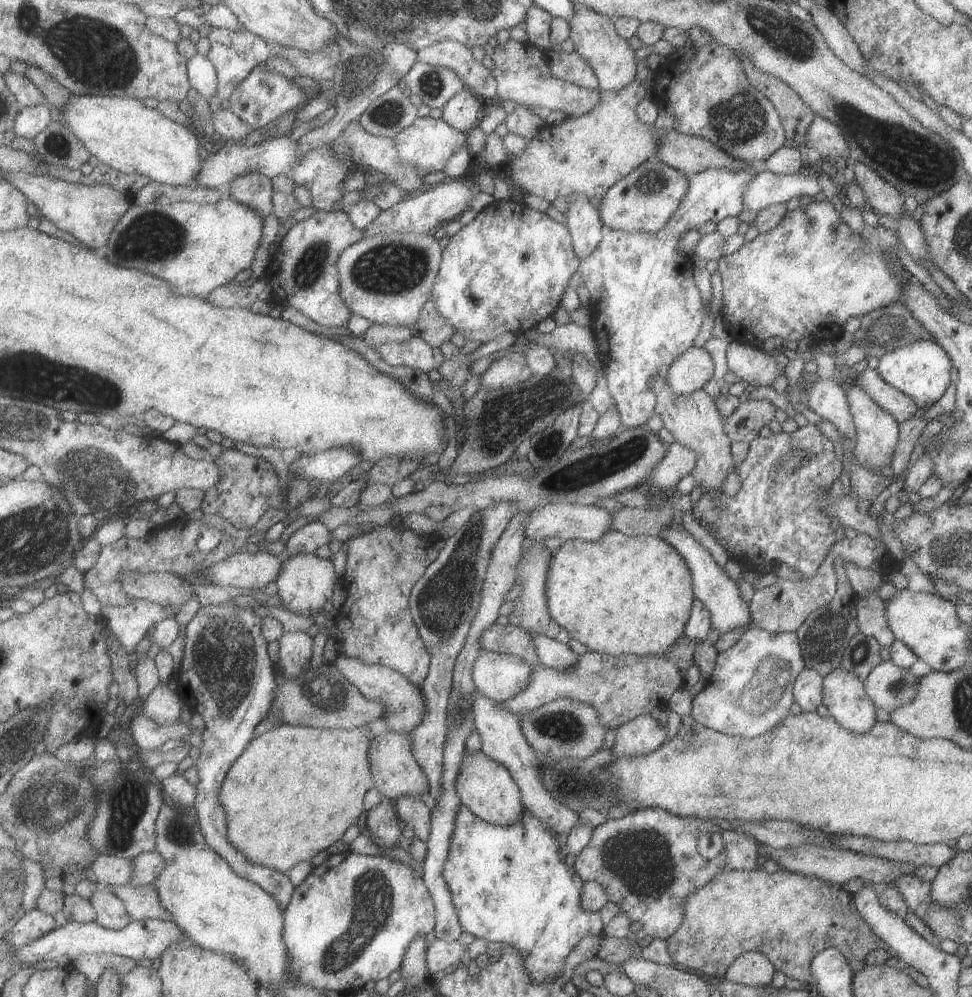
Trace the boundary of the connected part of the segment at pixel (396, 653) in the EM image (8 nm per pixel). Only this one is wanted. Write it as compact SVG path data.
M400 523L376 525L371 532L351 537L347 546L346 567L342 583L346 589L346 601L334 610L336 644L343 646L341 654L361 659L365 664L380 664L402 674L412 685L419 688L430 665L430 656L418 635L411 618L407 597L411 587L421 578L427 565L443 548L445 540L436 536L419 536L415 531Z

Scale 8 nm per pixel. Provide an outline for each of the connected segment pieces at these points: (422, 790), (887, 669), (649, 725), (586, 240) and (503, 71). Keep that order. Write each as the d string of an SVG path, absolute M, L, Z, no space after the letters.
M386 731L370 738L369 744L370 773L374 779L374 788L381 797L395 802L404 794L425 798L428 788L421 767L415 762L410 751L410 738L393 731Z
M890 660L881 661L863 680L865 694L876 707L889 714L915 696L918 678Z
M639 715L616 728L614 743L610 750L617 757L646 755L662 746L666 740L666 732L666 726L663 728L659 720L653 719L650 715Z
M567 195L569 203L565 215L565 226L570 234L573 252L580 261L587 258L602 239L604 227L597 209L587 201L585 195Z
M509 39L504 43L497 43L494 47L491 59L493 61L492 67L489 69L491 76L496 82L496 101L510 100L517 105L524 107L545 108L547 111L560 110L567 117L574 117L581 113L586 113L591 106L593 106L599 98L599 90L596 88L586 89L585 87L578 87L576 84L568 83L558 78L555 78L548 69L548 66L543 63L543 52L535 48L532 44L526 42L517 42Z

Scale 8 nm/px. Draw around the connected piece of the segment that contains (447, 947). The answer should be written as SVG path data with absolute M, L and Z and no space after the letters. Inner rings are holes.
M433 939L426 948L426 967L428 975L442 974L455 967L465 950L459 941L444 941Z

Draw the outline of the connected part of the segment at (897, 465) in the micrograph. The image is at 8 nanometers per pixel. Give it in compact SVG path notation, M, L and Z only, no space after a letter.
M911 417L897 424L897 444L893 449L890 462L892 475L898 476L906 468L909 454L926 423L922 417Z

